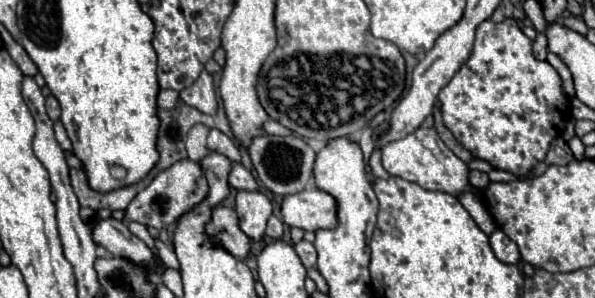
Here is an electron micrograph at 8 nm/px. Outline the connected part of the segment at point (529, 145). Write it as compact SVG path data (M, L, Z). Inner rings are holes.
M506 18L502 22L484 20L476 28L476 42L470 58L440 90L438 102L442 104L440 110L446 128L466 150L472 152L474 158L486 160L494 168L512 172L516 176L528 176L530 170L546 158L550 142L556 136L564 134L570 112L570 100L562 90L562 80L558 72L546 60L542 62L534 58L532 40L516 26L514 18Z

